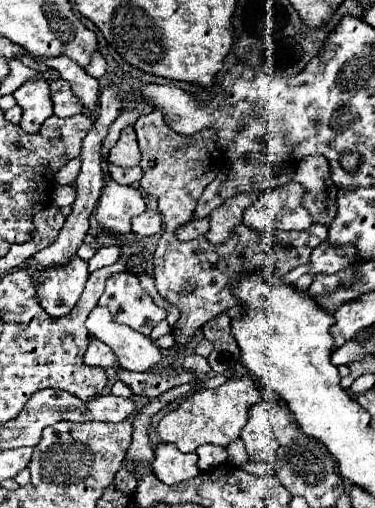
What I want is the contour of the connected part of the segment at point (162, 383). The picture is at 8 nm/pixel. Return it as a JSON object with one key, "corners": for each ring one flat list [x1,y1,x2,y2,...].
{"corners":[[116,368,116,376,122,382,126,382,134,390,134,394,142,394,148,398,158,398,166,390,170,390,178,384,184,384,184,382,192,382,196,378,196,376,188,376,186,370,180,374,174,374,174,376,162,376,162,374,148,374,148,372,134,374,124,368]]}

